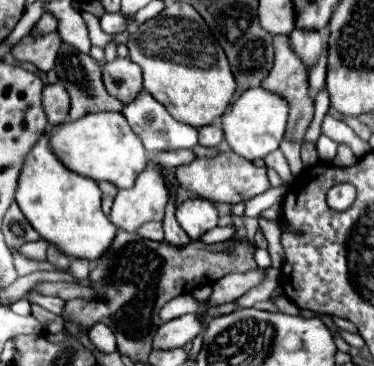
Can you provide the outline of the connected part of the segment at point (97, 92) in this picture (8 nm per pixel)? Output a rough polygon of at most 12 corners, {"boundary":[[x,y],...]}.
{"boundary":[[62,44],[58,82],[70,94],[70,120],[122,110],[100,78],[100,62]]}

